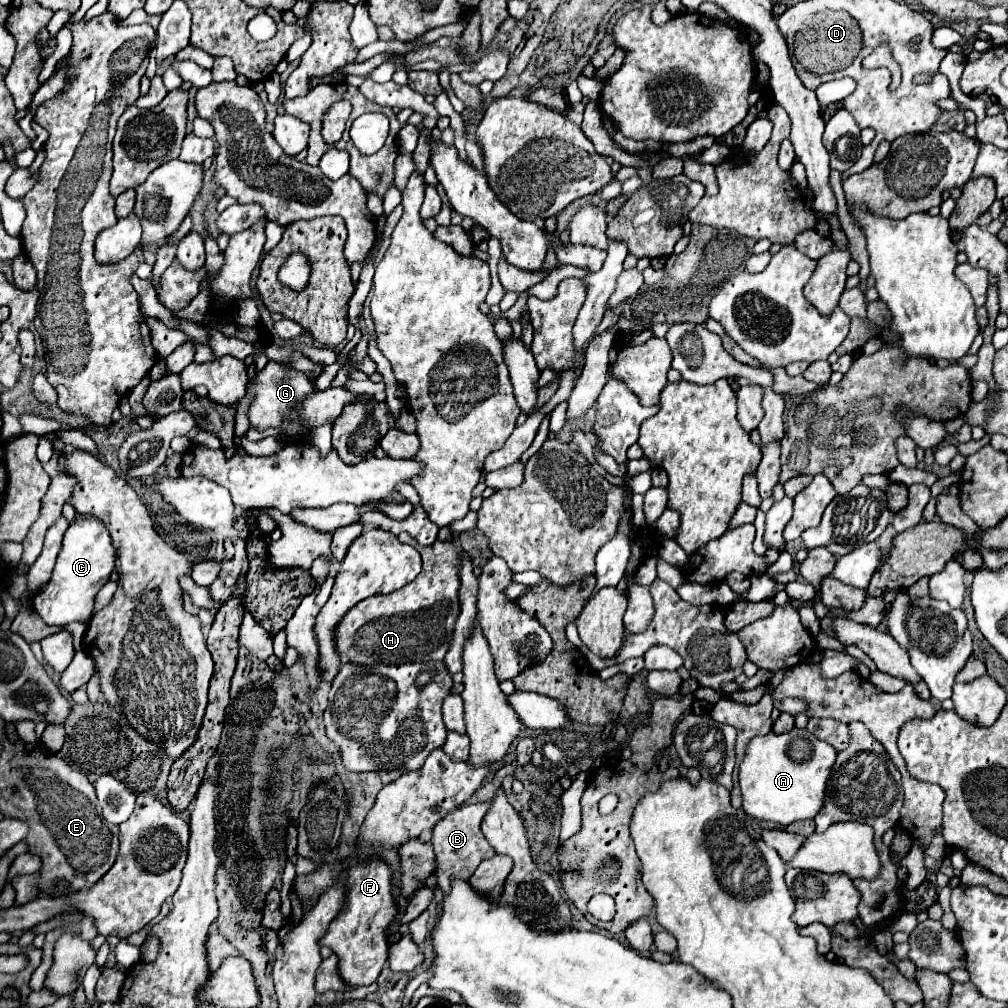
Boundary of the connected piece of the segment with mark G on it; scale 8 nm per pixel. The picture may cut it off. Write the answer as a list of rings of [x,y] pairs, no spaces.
[[[270,360],[264,370],[256,372],[254,378],[246,384],[246,396],[250,398],[248,408],[248,420],[250,428],[254,430],[268,430],[268,428],[280,428],[284,420],[290,420],[292,414],[296,414],[300,426],[306,430],[316,430],[322,424],[332,424],[344,410],[346,404],[352,402],[364,402],[370,398],[370,394],[356,394],[352,390],[346,390],[344,386],[338,388],[326,388],[318,390],[316,382],[310,380],[304,372],[292,368],[290,362],[276,362]]]

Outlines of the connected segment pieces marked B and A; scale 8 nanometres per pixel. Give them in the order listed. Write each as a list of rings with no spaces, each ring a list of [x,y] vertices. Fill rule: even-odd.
[[[478,802],[478,804],[470,804],[470,806],[460,806],[454,812],[446,814],[436,826],[434,826],[434,834],[432,834],[432,846],[434,846],[434,854],[436,854],[436,876],[438,876],[438,888],[448,894],[452,880],[460,878],[460,880],[468,880],[472,876],[472,872],[478,868],[478,864],[486,858],[492,858],[496,852],[492,850],[492,846],[488,844],[488,840],[484,838],[480,824],[484,814],[488,812],[490,802]]]
[[[792,728],[786,734],[770,732],[752,738],[740,764],[742,810],[754,820],[770,820],[782,826],[814,818],[824,806],[824,794],[836,754],[834,746],[828,746],[828,742],[800,728]]]

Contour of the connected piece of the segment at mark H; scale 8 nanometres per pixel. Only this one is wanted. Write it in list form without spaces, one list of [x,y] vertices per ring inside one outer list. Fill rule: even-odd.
[[[402,532],[400,542],[414,546],[422,556],[422,574],[408,586],[392,592],[370,596],[340,620],[334,630],[334,646],[342,660],[360,666],[400,664],[400,662],[428,662],[430,658],[444,658],[450,650],[452,632],[460,614],[460,562],[462,554],[454,542],[436,540],[430,546],[418,544],[408,532]]]

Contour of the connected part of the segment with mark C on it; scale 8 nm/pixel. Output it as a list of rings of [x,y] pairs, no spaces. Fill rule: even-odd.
[[[76,516],[64,534],[62,550],[56,560],[54,574],[46,586],[32,594],[32,608],[40,614],[46,624],[66,626],[70,622],[88,622],[94,612],[96,594],[110,580],[116,562],[116,548],[104,524],[92,516]]]

